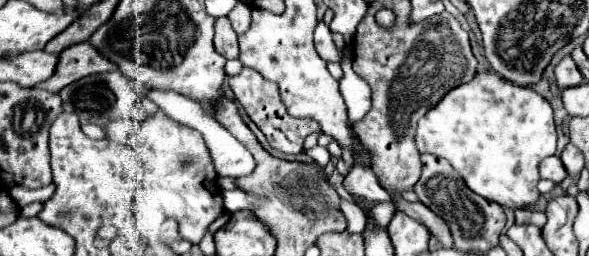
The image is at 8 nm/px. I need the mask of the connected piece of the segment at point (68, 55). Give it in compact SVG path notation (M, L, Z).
M80 42L60 52L60 62L54 76L46 82L40 82L38 86L48 92L60 92L64 86L84 76L112 70L116 70L114 62L108 62L108 58L104 58L90 42Z

